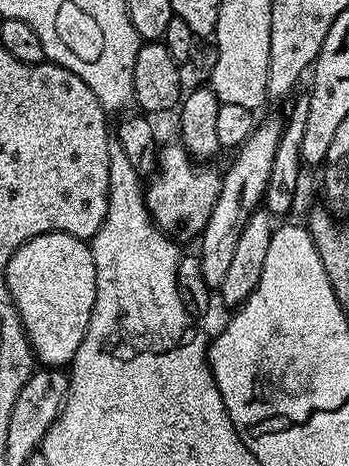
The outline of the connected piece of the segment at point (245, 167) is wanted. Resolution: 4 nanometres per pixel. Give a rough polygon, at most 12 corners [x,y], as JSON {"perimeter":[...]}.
{"perimeter":[[284,120],[234,152],[198,240],[205,285],[225,281],[237,237],[260,210]]}

